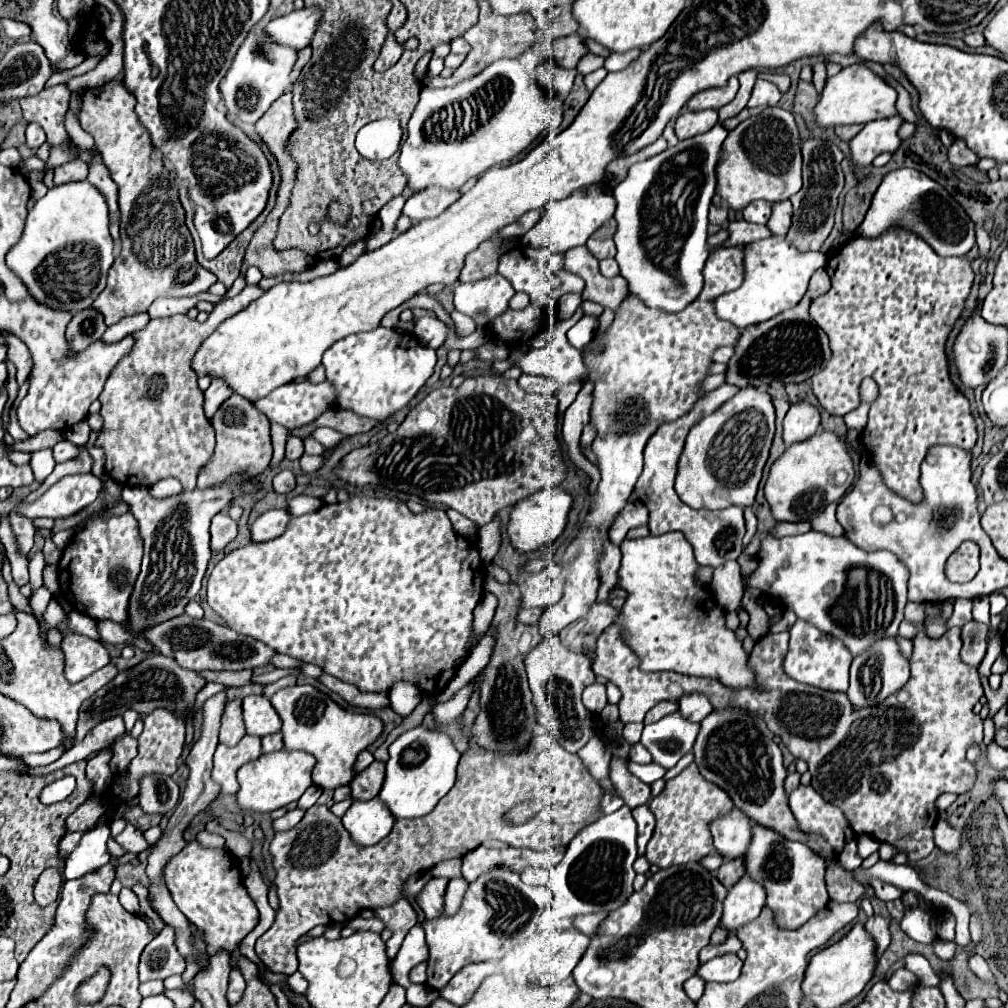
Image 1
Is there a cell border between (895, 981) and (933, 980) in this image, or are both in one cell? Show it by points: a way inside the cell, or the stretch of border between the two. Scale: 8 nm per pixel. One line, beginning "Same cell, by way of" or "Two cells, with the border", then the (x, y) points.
Two cells, with the border (903, 967), (906, 968), (906, 970), (912, 972), (912, 974), (915, 974), (920, 984)

